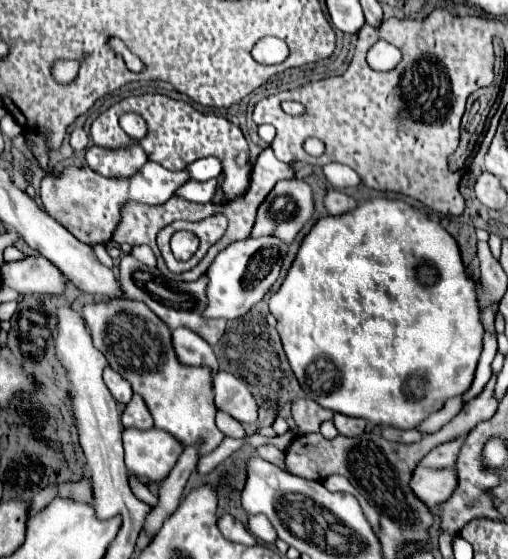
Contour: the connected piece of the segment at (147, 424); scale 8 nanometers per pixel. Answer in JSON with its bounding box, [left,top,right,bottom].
[121,394,153,430]

